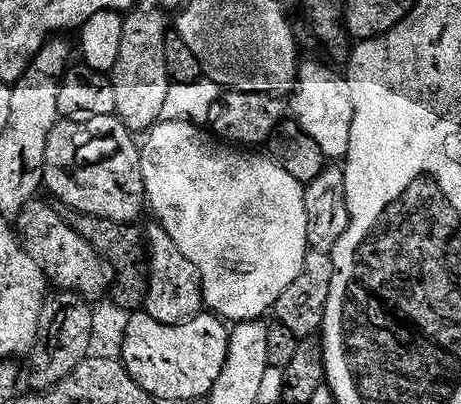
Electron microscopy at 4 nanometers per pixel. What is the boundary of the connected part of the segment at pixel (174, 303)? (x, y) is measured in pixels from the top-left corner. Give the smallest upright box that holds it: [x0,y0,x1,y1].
[145,224,204,326]

